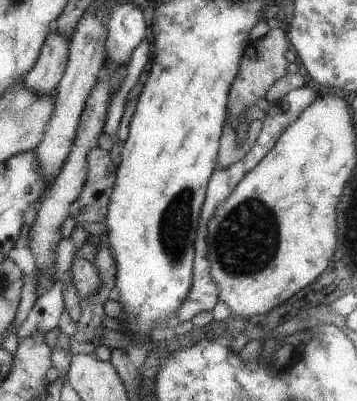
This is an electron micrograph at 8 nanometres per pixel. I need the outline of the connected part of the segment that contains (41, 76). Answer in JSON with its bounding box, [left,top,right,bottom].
[24,31,71,97]

